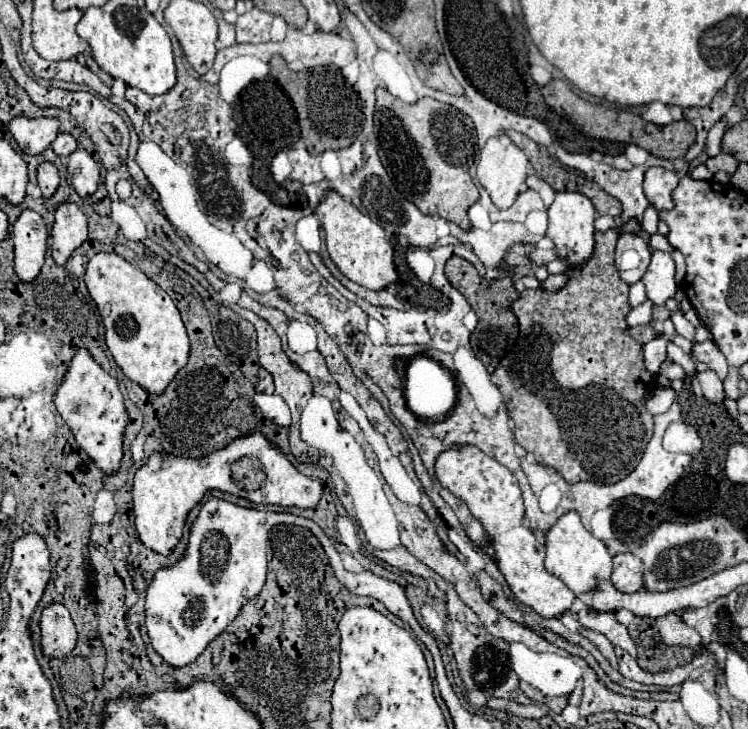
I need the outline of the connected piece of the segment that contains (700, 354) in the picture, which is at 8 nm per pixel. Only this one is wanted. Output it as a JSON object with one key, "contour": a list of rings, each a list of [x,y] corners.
{"contour":[[[706,340],[702,344],[694,344],[692,354],[694,354],[694,360],[700,360],[710,368],[718,368],[718,356],[716,354],[722,354],[722,352],[718,350],[718,346],[712,340]]]}

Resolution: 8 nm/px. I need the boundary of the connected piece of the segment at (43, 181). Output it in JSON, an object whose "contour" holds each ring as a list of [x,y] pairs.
{"contour":[[[42,162],[38,166],[38,186],[42,190],[42,196],[44,198],[50,198],[56,192],[58,182],[60,182],[58,168],[52,162]]]}

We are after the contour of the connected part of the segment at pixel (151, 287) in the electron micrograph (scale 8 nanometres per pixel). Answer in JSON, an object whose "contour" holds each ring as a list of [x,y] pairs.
{"contour":[[[94,254],[86,268],[86,288],[106,328],[106,346],[126,378],[150,394],[160,394],[188,362],[188,334],[172,298],[142,270],[116,254]]]}

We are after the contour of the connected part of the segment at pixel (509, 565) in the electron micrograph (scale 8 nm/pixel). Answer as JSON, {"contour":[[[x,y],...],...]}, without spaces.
{"contour":[[[458,446],[440,454],[436,462],[436,476],[440,484],[464,500],[470,512],[482,522],[496,550],[496,564],[514,596],[544,618],[560,618],[568,612],[574,602],[574,592],[558,576],[544,568],[546,548],[538,542],[534,532],[524,526],[524,502],[516,476],[474,446]]]}

